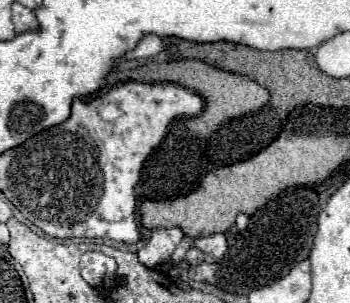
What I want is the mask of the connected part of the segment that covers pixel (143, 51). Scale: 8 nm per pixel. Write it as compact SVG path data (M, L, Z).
M146 35L140 41L140 45L134 51L130 51L124 59L140 59L140 57L148 59L148 57L156 57L160 53L160 49L162 49L162 39L156 37L156 35Z

